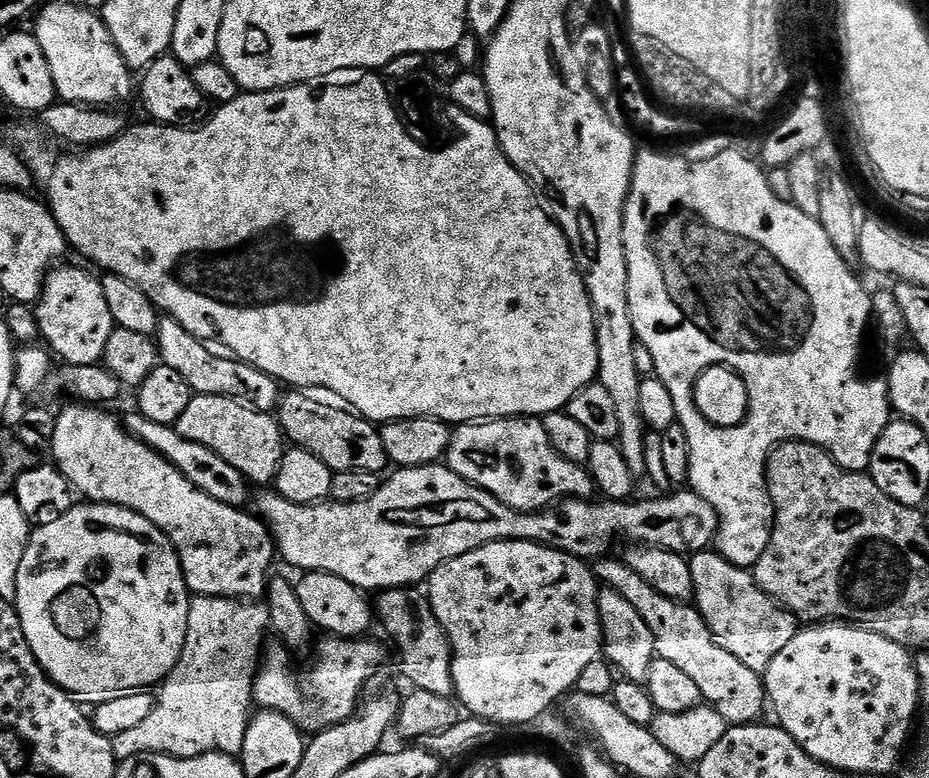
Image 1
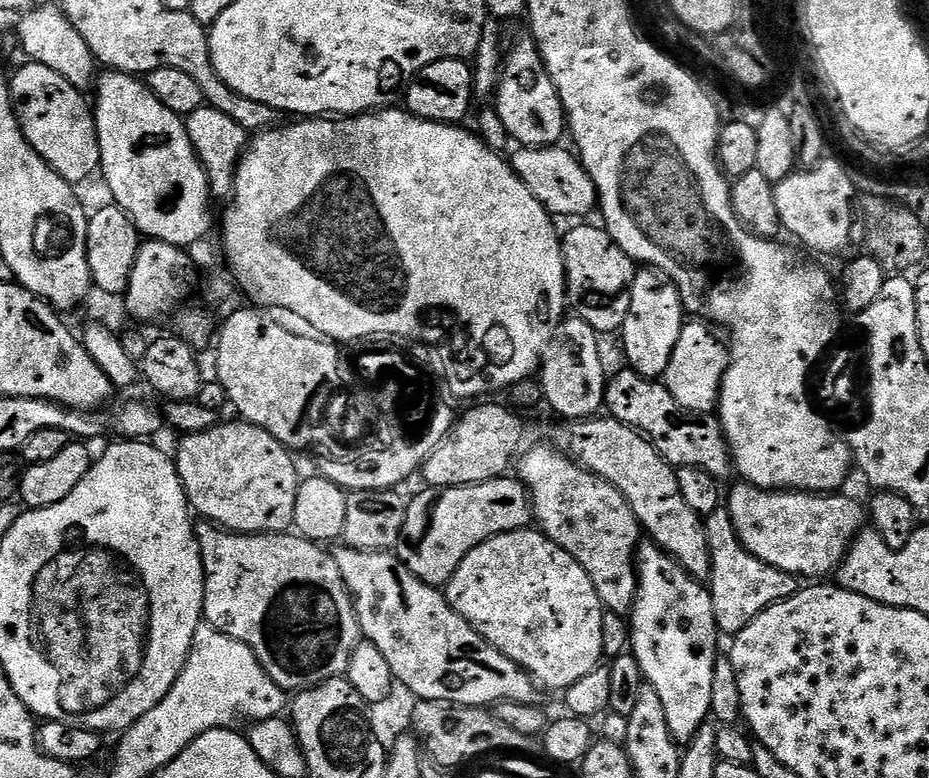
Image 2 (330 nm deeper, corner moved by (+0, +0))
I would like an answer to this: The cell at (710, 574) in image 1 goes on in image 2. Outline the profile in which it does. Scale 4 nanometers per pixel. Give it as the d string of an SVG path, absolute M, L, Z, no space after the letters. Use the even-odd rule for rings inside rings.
M727 507L717 508L714 514L710 514L704 520L704 532L708 536L708 549L712 559L712 574L710 577L710 591L712 594L712 605L714 606L714 618L716 627L721 633L729 632L735 634L741 632L758 614L762 614L770 606L781 604L783 600L789 600L798 591L797 577L787 576L785 572L779 572L777 568L771 568L769 564L762 563L754 554L750 554L742 546L738 534L734 530L734 522L730 522L730 514Z

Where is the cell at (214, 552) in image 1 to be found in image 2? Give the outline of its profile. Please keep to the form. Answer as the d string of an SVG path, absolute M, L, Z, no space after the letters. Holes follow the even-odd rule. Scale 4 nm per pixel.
M201 523L199 527L196 528L196 539L200 541L200 557L202 558L202 562L204 563L204 615L203 619L206 621L207 627L212 628L216 632L221 632L223 636L229 636L230 638L237 640L238 642L246 645L248 649L250 649L253 654L258 658L258 662L262 670L271 678L275 684L277 684L285 694L299 694L301 692L306 692L310 688L316 688L319 684L326 684L331 680L339 680L341 677L345 675L348 671L348 667L350 666L350 658L354 654L354 650L358 647L359 644L362 643L362 633L360 630L360 624L356 621L356 611L354 610L354 606L352 605L352 596L348 593L348 587L344 584L344 579L342 578L342 574L338 570L338 566L336 565L335 559L331 555L328 556L324 553L325 549L321 547L321 545L315 542L309 542L304 539L303 536L299 534L265 534L262 536L245 536L243 534L233 534L227 530L219 530L217 527L211 526L209 523Z

